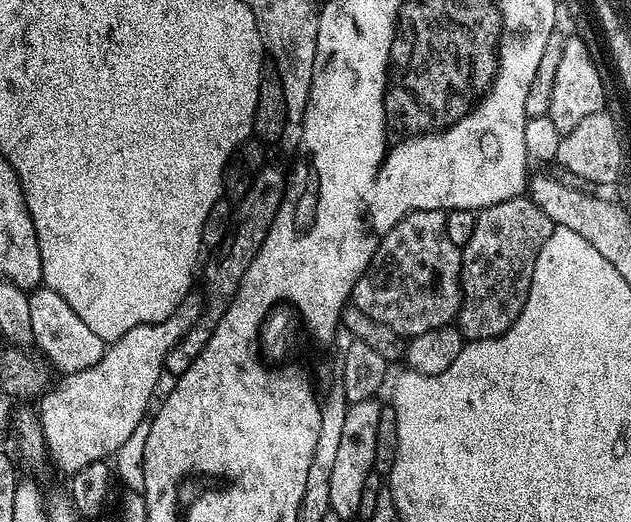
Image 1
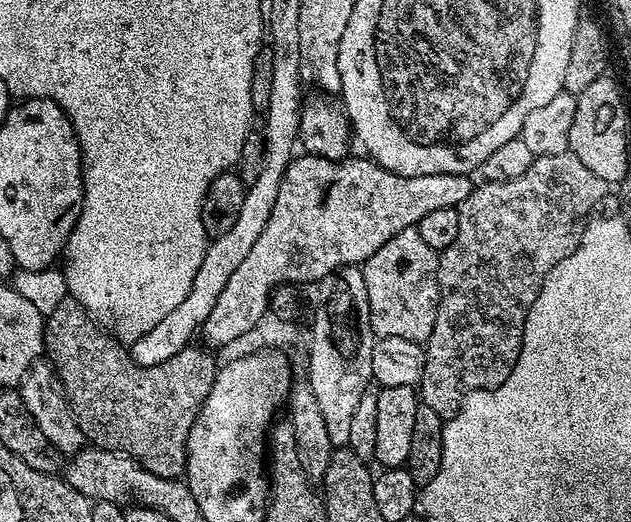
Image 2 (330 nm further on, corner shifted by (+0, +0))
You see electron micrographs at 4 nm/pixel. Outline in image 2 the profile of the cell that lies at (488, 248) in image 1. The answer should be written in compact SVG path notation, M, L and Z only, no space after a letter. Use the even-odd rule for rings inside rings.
M566 151L562 154L535 157L530 170L526 170L526 174L521 174L519 178L510 178L510 182L477 183L471 194L461 202L458 208L458 234L454 237L454 242L450 242L448 249L439 253L438 286L440 287L440 297L438 298L438 314L434 318L434 330L424 348L424 369L418 385L419 399L426 406L430 406L430 410L434 410L434 414L438 414L447 422L458 414L458 410L464 405L464 401L467 400L470 393L487 388L497 388L502 386L502 382L513 379L512 371L518 362L518 354L522 346L522 330L526 322L526 314L530 310L534 298L542 290L542 282L546 278L546 274L550 274L550 270L554 270L554 266L558 266L558 262L562 262L562 258L566 258L576 249L584 233L584 225L593 215L592 207L607 192L610 192L610 185L602 178L598 178L598 174L593 174L582 162L578 162L574 153Z

